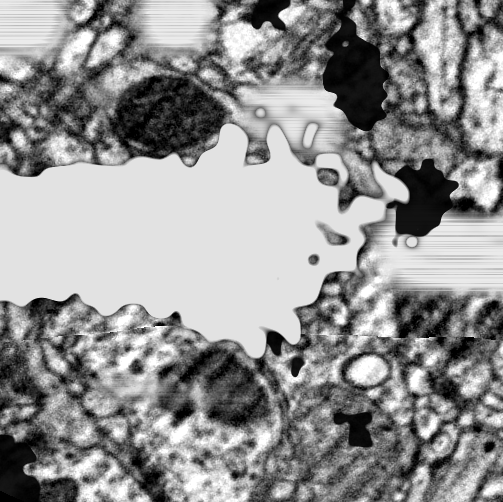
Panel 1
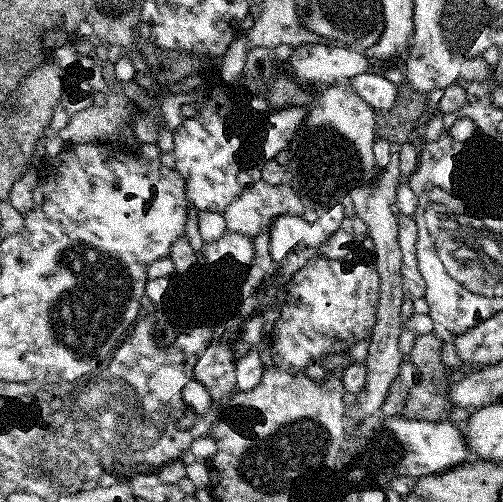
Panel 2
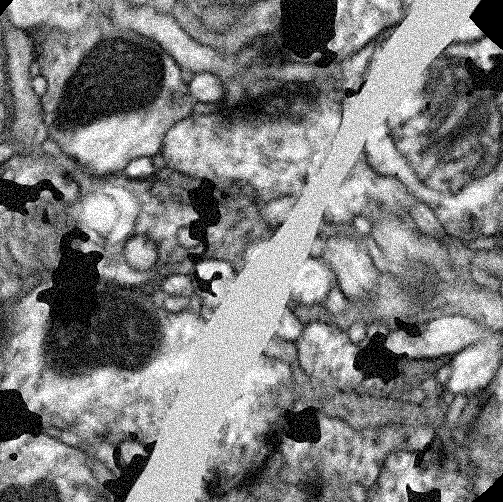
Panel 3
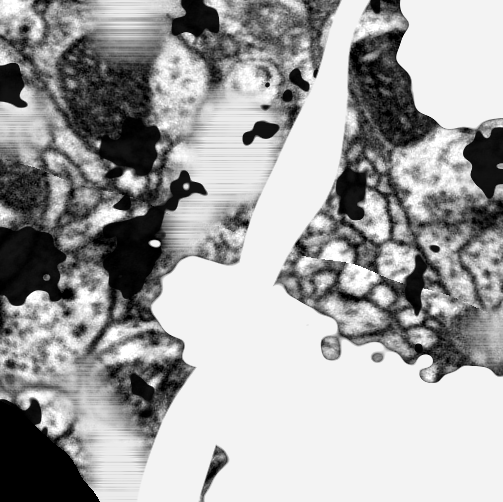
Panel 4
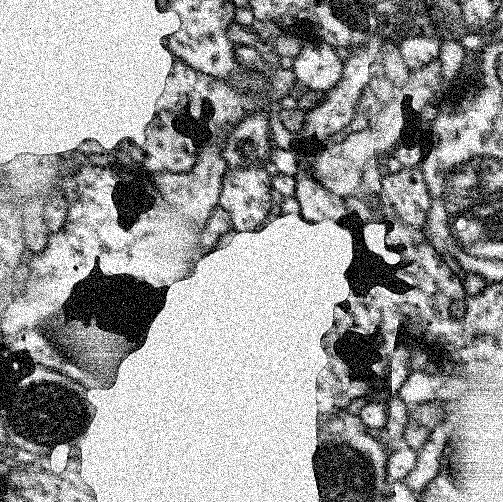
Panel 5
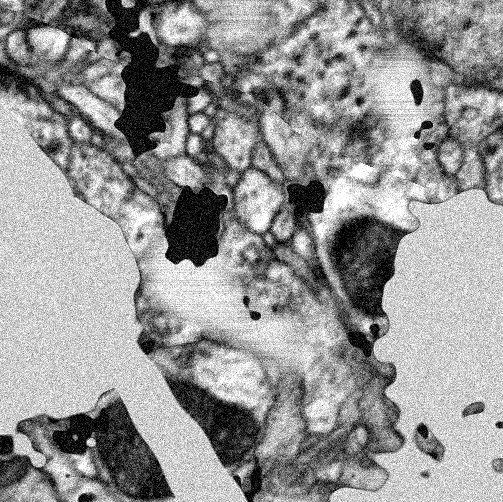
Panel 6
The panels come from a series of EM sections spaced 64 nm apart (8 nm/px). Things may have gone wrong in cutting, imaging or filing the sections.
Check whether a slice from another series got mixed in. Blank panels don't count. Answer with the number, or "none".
none

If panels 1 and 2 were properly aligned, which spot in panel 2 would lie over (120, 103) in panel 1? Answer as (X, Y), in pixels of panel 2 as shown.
(319, 123)

